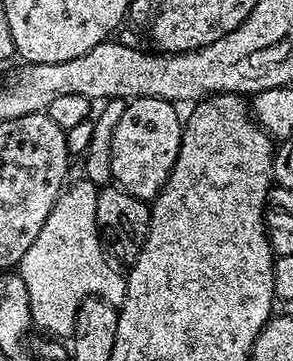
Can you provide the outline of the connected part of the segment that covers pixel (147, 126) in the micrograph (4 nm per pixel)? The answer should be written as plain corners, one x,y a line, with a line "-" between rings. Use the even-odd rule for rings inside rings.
142,97
131,100
120,112
118,125
112,130
112,177
119,186
134,197
145,201
155,199
174,169
182,130
182,115
176,111
179,111
177,104
168,103
158,97

